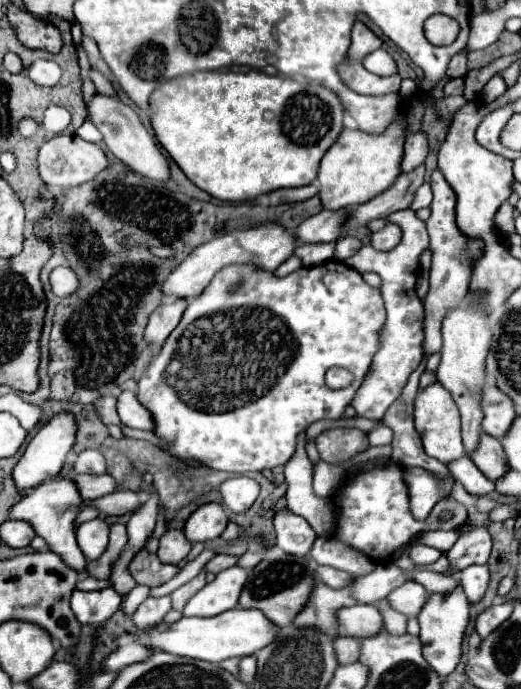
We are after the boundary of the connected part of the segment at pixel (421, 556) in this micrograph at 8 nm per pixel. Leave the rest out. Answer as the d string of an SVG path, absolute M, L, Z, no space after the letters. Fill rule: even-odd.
M413 545L411 551L409 551L409 557L417 563L417 565L427 565L427 563L433 563L441 557L441 551L433 549L433 547L427 547L427 545Z

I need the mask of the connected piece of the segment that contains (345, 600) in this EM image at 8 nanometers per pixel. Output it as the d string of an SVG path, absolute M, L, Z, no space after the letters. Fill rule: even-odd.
M315 579L313 591L305 603L305 607L297 613L295 625L297 627L333 627L333 611L337 607L355 605L353 599L353 583L343 589L331 589L321 579Z

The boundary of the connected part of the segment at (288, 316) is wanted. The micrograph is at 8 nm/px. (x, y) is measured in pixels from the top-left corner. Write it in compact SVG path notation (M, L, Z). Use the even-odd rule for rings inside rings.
M327 261L323 265L309 267L309 269L301 267L287 277L275 277L273 273L265 275L265 271L259 273L259 271L253 271L253 267L225 267L225 271L219 271L215 275L213 283L197 299L193 299L189 303L189 307L183 313L181 323L167 337L165 347L151 361L145 375L141 377L137 399L139 399L139 403L143 403L143 407L149 409L149 413L153 417L153 435L163 443L163 451L167 451L169 455L183 459L183 461L199 461L205 467L211 467L217 471L227 471L227 473L247 473L247 471L273 469L273 467L285 465L287 459L293 455L297 435L301 431L305 431L311 423L315 423L319 419L339 419L345 413L345 407L351 405L357 389L361 387L361 383L365 379L365 373L371 367L373 355L377 353L377 349L381 345L379 331L385 325L385 319L387 317L385 317L385 307L383 307L383 299L381 299L379 289L373 289L371 285L367 285L363 281L363 277L357 271L353 271L351 267L347 267L344 262ZM239 279L243 281L243 285L235 293L229 293L231 285ZM329 367L349 369L355 375L353 385L349 385L345 389L337 389L337 391L329 389L325 385L325 371Z

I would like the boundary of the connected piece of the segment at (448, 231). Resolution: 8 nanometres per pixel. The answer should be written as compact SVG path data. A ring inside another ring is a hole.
M435 169L431 173L431 189L433 189L433 203L431 203L431 217L427 219L427 231L431 237L431 287L427 297L423 299L423 307L425 307L425 319L423 319L423 331L425 331L425 339L423 339L423 355L429 357L433 353L441 351L441 323L445 319L445 315L453 309L457 309L461 305L461 301L465 299L467 291L469 291L469 279L471 279L471 261L475 257L479 257L481 253L481 245L479 243L469 243L463 233L457 229L455 223L455 191L451 189L451 185L445 181L443 173L439 169Z

